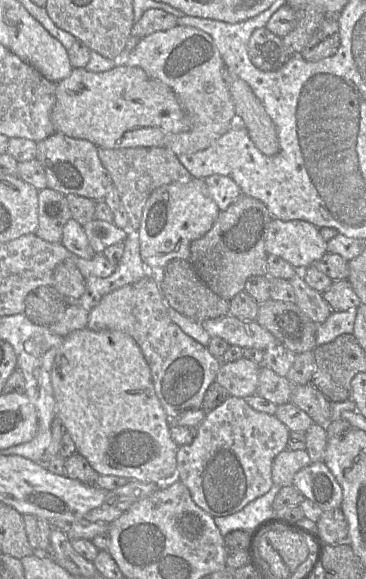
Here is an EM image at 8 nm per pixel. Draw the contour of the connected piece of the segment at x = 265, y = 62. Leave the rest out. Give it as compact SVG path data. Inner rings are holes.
M266 26L253 31L248 41L248 55L252 64L263 71L279 69L290 57L282 38Z

